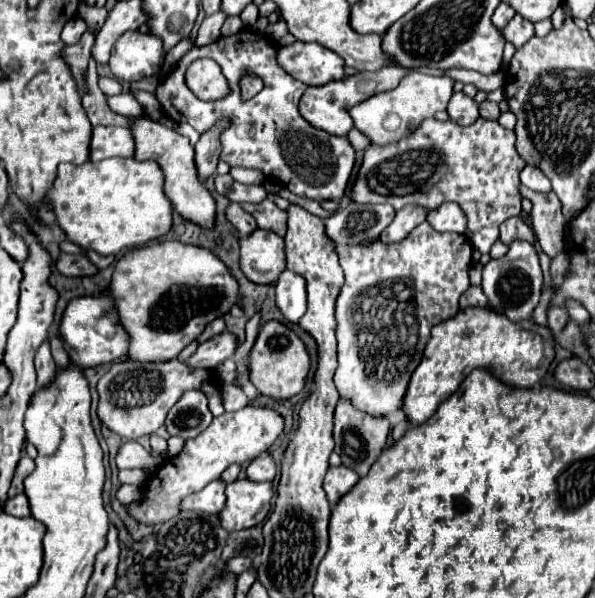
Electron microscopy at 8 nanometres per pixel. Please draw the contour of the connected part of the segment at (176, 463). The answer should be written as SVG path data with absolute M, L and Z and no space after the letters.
M247 405L235 413L223 413L221 417L215 417L213 423L197 439L187 441L185 447L173 459L165 459L165 463L151 473L145 487L147 499L143 499L141 503L131 503L131 515L141 523L161 523L175 517L179 513L179 503L183 497L187 497L189 493L197 493L207 483L219 479L219 475L229 465L243 465L265 453L283 433L283 429L285 421L281 413L271 407Z

